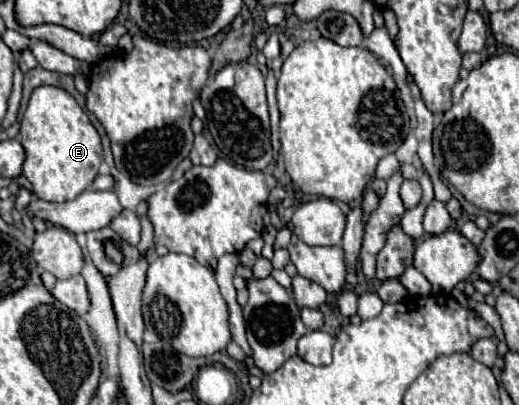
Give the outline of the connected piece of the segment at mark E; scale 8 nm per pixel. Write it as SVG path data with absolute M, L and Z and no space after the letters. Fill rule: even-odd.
M52 85L34 89L22 117L20 143L26 151L24 175L32 183L36 197L44 201L62 203L74 199L88 189L102 163L100 135L88 115L68 91Z

